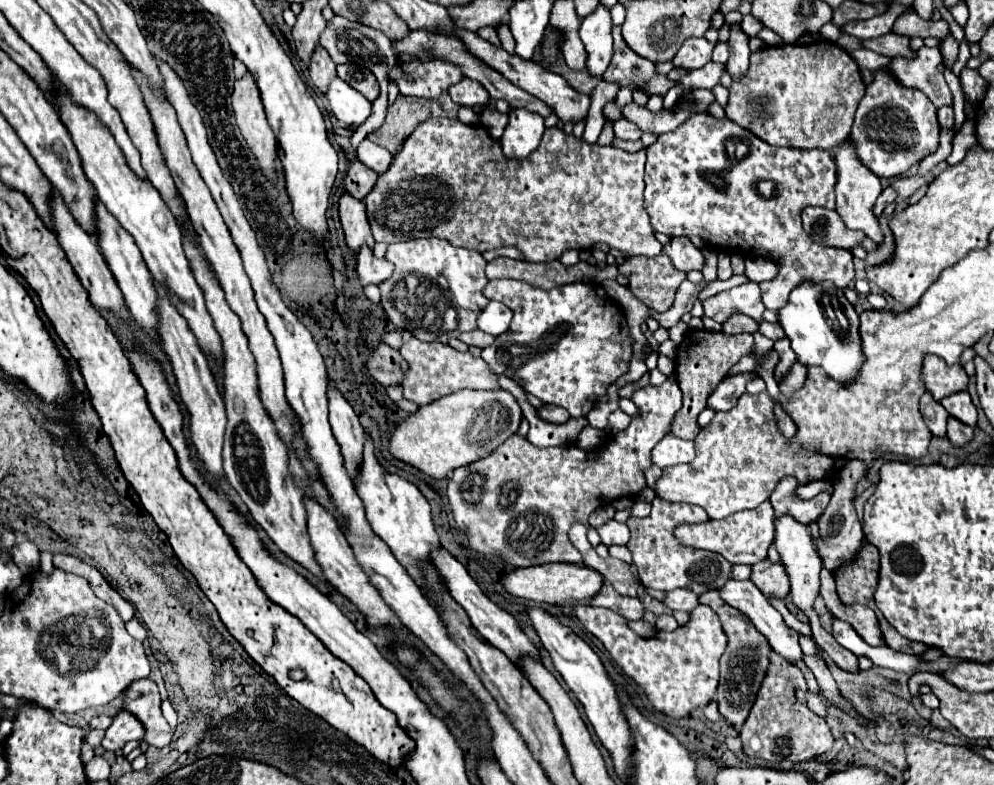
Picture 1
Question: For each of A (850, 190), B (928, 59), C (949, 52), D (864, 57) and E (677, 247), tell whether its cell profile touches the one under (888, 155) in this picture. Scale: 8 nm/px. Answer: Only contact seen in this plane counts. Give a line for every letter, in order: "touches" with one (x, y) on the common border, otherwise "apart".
A: touches (860, 159)
B: touches (911, 87)
C: apart
D: touches (878, 67)
E: apart

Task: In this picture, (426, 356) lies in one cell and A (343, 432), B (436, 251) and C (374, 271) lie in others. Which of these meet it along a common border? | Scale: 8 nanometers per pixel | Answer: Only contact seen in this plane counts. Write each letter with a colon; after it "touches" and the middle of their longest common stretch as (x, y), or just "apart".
A: apart
B: touches (430, 341)
C: apart

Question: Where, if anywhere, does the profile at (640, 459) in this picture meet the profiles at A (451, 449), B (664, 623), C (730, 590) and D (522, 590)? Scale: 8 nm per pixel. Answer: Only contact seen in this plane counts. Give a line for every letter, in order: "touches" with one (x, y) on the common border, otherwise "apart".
A: touches (480, 458)
B: apart
C: apart
D: touches (547, 563)

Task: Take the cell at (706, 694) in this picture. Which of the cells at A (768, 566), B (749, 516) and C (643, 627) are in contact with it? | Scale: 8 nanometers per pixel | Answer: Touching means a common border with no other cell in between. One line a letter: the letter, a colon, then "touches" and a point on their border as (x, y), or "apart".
A: apart
B: apart
C: touches (638, 633)

